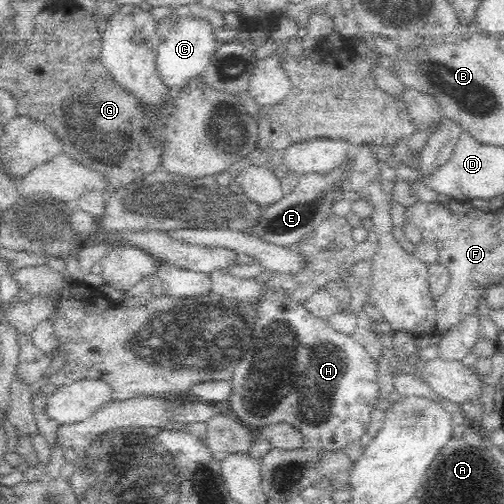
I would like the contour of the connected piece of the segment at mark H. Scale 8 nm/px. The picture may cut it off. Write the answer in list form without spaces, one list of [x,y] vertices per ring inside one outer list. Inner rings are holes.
[[[214,268],[210,272],[210,292],[239,302],[259,304],[258,320],[254,322],[242,360],[236,365],[232,380],[229,381],[232,387],[227,400],[236,419],[253,430],[273,424],[289,424],[298,429],[299,448],[304,450],[317,448],[334,454],[343,451],[348,444],[360,441],[380,398],[378,379],[383,373],[378,363],[360,342],[333,329],[327,319],[310,315],[304,309],[304,304],[292,301],[292,298],[281,294],[279,290],[265,292],[261,283],[255,279],[238,278],[227,270]]]

